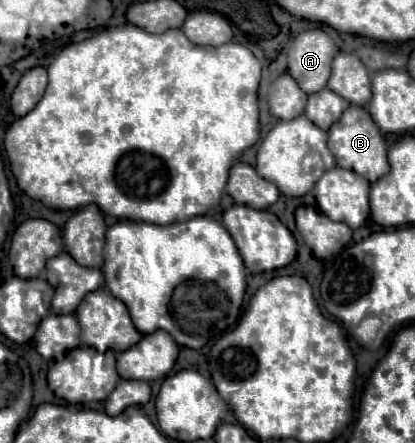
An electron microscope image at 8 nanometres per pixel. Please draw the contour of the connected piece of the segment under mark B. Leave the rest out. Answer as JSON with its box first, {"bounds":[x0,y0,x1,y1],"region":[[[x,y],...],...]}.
{"bounds":[327,105,389,183],"region":[[[351,105],[343,113],[343,117],[331,125],[327,145],[329,145],[329,151],[333,153],[337,165],[341,165],[343,169],[353,169],[355,173],[361,173],[361,177],[365,177],[369,183],[377,181],[379,177],[383,177],[389,171],[385,139],[383,139],[381,131],[377,129],[375,121],[369,117],[367,109],[363,109],[363,107]]]}

